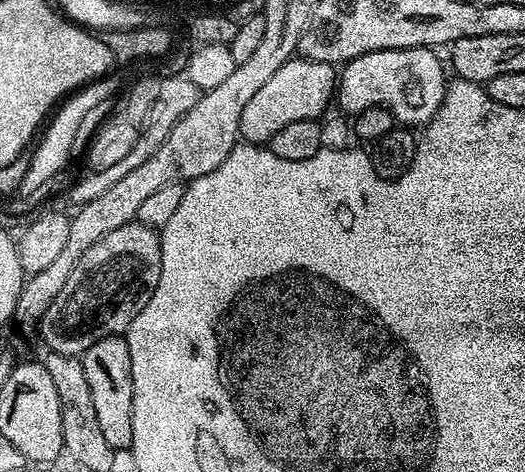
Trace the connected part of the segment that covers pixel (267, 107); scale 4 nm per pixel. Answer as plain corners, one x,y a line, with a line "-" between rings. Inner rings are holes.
300,57
291,58
271,76
271,81
267,81
267,85
263,85
263,89
259,89
259,93
255,93
255,97
251,97
251,101
247,101
247,109
243,109
243,117
241,118
240,138
247,143
268,144
269,139
275,137
275,133
279,133
279,129
283,129
283,125
291,125
291,121
320,120
321,114
328,109
329,103
331,107
331,100
334,95
334,64
311,61

